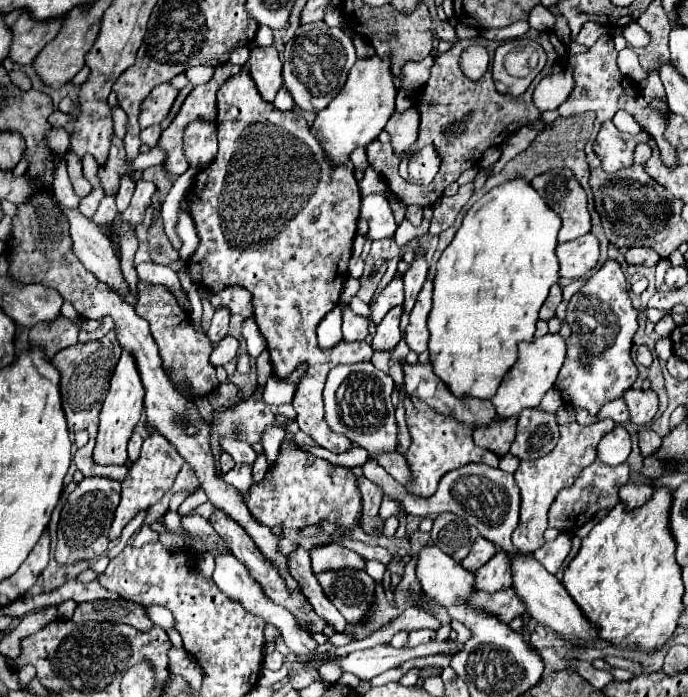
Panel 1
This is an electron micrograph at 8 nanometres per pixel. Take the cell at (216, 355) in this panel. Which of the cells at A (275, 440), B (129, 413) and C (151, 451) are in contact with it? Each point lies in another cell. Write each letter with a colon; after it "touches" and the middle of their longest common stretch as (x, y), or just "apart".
A: apart
B: apart
C: apart

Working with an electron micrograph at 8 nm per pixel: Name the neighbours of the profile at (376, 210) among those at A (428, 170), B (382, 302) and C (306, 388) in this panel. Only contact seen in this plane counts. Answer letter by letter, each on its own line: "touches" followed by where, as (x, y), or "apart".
A: apart
B: apart
C: touches (352, 244)

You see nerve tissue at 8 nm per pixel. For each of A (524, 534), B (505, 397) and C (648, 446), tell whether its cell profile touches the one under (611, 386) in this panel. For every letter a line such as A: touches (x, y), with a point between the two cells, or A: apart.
A: touches (569, 405)
B: touches (562, 364)
C: apart

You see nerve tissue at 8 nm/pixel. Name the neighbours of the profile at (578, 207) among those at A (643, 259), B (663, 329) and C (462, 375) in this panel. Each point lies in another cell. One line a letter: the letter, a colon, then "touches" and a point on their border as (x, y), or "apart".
A: apart
B: apart
C: touches (549, 207)

